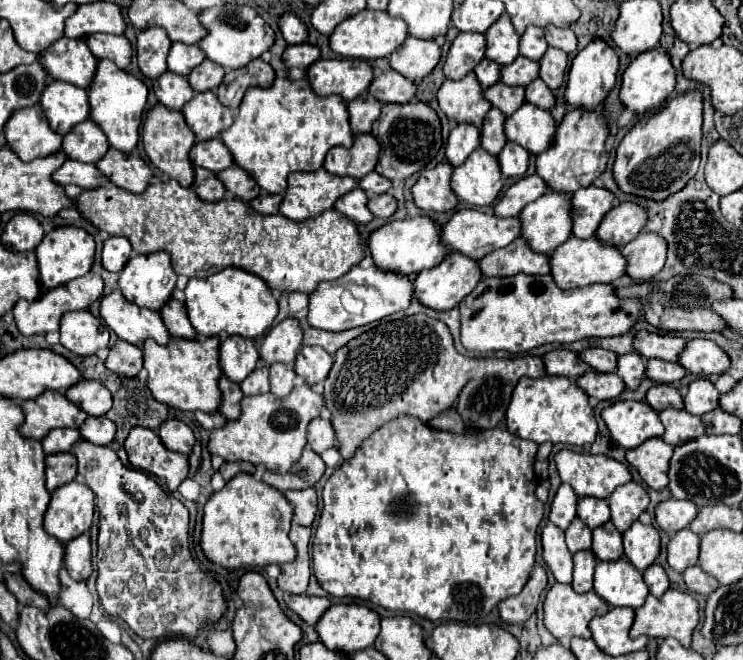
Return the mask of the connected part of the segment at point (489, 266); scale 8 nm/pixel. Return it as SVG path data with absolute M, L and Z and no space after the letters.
M516 238L512 244L508 244L508 248L500 248L496 252L490 252L488 256L484 256L484 260L480 260L480 270L484 276L514 276L518 272L548 274L548 256L536 256L536 252L532 252L532 248L528 248L528 244L524 244L524 240Z

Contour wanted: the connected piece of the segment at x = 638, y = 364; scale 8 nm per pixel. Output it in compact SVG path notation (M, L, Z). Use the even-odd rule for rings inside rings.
M630 352L618 358L618 370L616 374L626 382L626 388L636 390L642 382L642 376L646 372L646 362L638 352Z

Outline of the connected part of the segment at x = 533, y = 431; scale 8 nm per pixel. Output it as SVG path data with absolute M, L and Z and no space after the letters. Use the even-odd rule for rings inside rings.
M542 376L542 378L520 378L512 392L510 406L506 410L506 426L512 434L532 442L552 442L552 444L572 444L584 446L592 444L598 434L598 424L594 418L594 408L588 404L588 394L568 380L566 376Z

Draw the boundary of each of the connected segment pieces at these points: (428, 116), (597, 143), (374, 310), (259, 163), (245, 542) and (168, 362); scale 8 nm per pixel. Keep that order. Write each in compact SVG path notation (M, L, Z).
M422 102L384 104L380 118L374 122L372 134L380 142L380 160L376 172L390 178L392 182L404 180L414 172L426 168L442 148L440 118L428 104Z
M572 108L564 114L556 130L554 146L536 156L536 172L546 180L552 190L576 192L578 188L586 188L606 170L610 154L604 142L608 136L608 116L604 108L596 108L592 112L580 112L580 108Z
M354 266L348 274L338 280L324 282L310 294L310 314L308 322L314 328L328 332L342 332L348 328L364 326L374 320L380 320L388 314L404 310L412 302L412 278L410 276L392 276L392 272L380 272L380 268L360 268Z
M276 76L272 82L272 88L248 88L244 94L244 100L240 104L240 112L234 118L234 124L222 134L222 142L228 146L228 150L234 156L234 162L242 166L246 172L250 172L258 186L264 188L270 194L286 194L288 188L288 174L298 172L298 170L318 170L324 164L326 152L332 146L352 146L354 144L354 134L350 128L348 120L348 106L346 100L340 100L340 96L314 96L312 86L308 84L308 78L300 80L290 80Z
M236 474L226 486L212 494L204 506L202 550L208 560L224 568L266 568L268 564L286 564L296 556L288 538L292 506L280 490L256 480L252 474Z
M172 338L168 346L160 346L154 340L144 342L144 368L148 370L148 388L158 402L182 412L216 412L222 400L218 380L222 376L218 352L220 338L196 338L182 340Z

